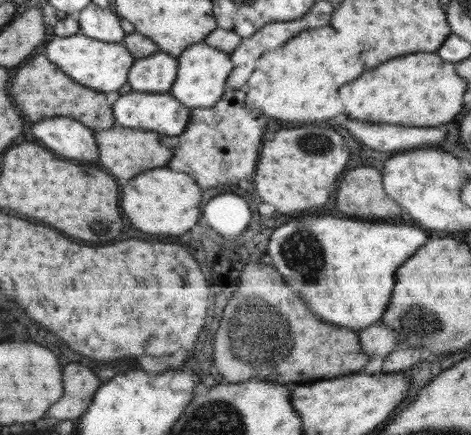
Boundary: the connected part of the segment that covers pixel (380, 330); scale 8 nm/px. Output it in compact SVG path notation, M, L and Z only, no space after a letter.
M376 322L363 328L362 331L358 332L358 336L364 354L368 354L370 359L386 358L390 352L399 348L392 328L388 328L382 322Z

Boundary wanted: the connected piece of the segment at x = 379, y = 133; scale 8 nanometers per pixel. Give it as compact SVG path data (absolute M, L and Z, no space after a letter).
M336 116L336 122L348 128L356 138L374 150L412 150L420 146L438 146L446 140L446 128L412 128L412 126L390 126L390 124L364 124L348 120L348 116Z

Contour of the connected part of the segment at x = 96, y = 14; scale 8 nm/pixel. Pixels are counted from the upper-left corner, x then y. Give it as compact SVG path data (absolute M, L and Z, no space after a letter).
M91 3L80 11L80 33L102 42L122 43L127 36L120 26L116 14L112 14L108 7L102 8Z

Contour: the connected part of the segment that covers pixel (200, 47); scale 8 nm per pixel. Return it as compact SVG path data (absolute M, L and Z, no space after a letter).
M200 42L186 47L186 50L177 59L178 72L169 93L191 109L214 106L225 93L227 78L234 68L229 53Z

